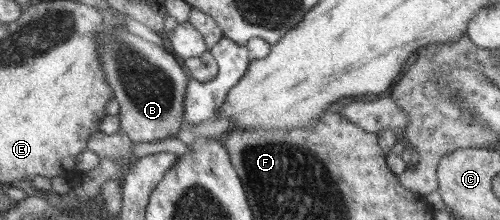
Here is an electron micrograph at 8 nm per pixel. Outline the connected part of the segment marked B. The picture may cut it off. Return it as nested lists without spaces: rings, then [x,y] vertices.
[[[123,27],[96,33],[96,42],[108,85],[111,85],[120,104],[120,129],[136,144],[178,137],[184,127],[186,73],[176,61],[176,56]]]

